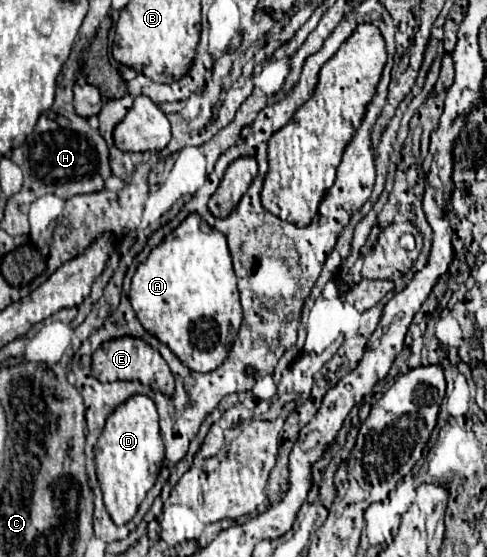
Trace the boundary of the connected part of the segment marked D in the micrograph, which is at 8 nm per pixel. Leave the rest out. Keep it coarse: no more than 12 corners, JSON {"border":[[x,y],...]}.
{"border":[[132,395],[94,447],[116,525],[136,515],[164,459],[158,411]]}

